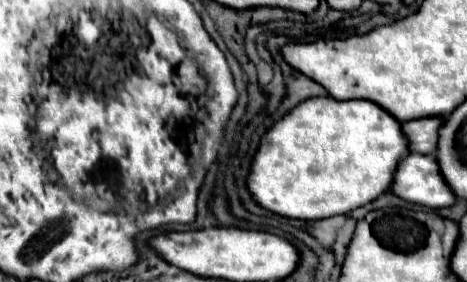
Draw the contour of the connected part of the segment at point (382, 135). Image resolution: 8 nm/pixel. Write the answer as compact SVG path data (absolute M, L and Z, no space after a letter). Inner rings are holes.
M330 96L308 98L284 114L262 136L246 186L252 200L274 214L298 220L324 220L336 214L348 214L350 210L376 200L382 192L388 192L388 186L392 184L392 170L396 170L396 162L400 162L404 152L400 124L390 114L384 114L384 110L374 102L338 102Z

